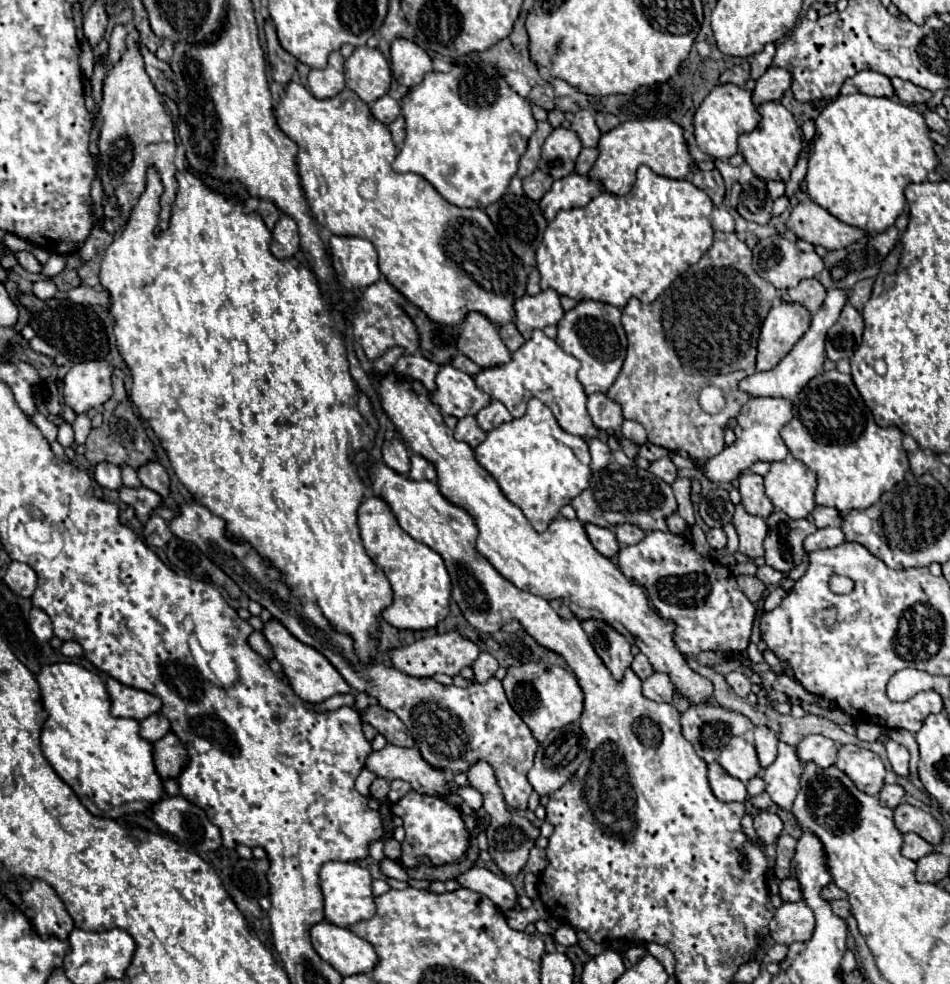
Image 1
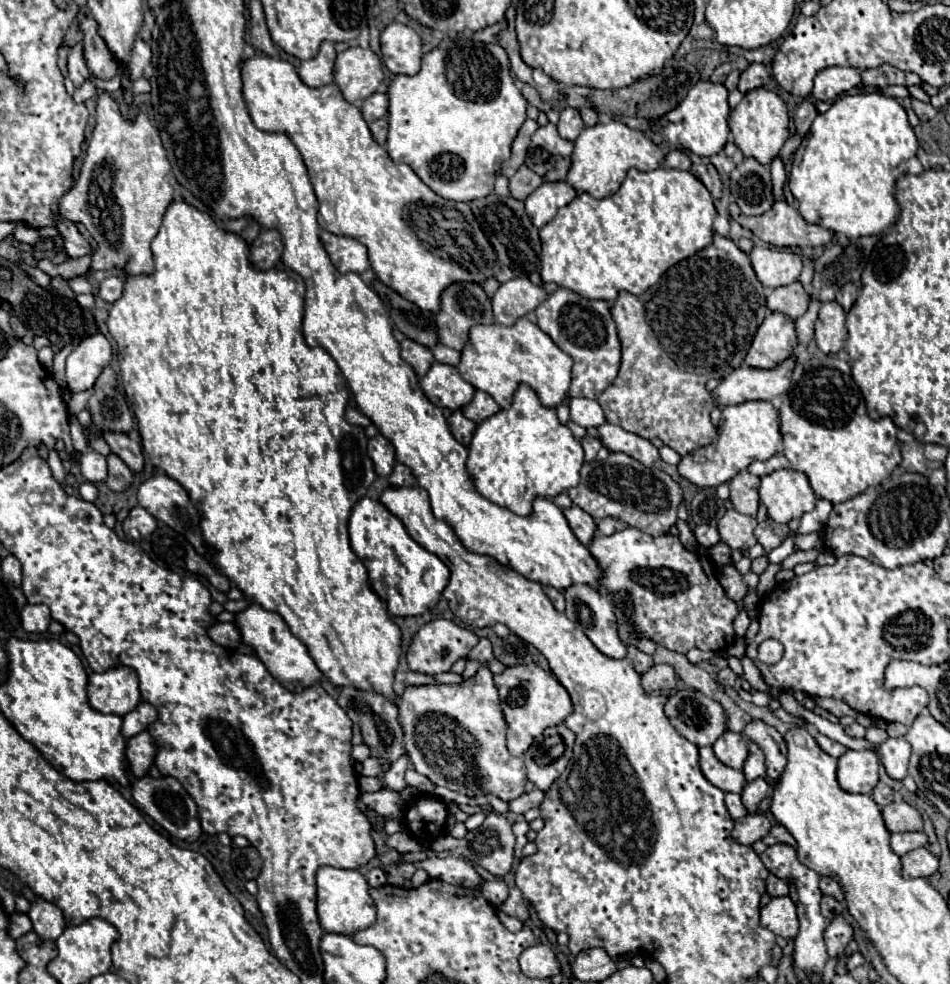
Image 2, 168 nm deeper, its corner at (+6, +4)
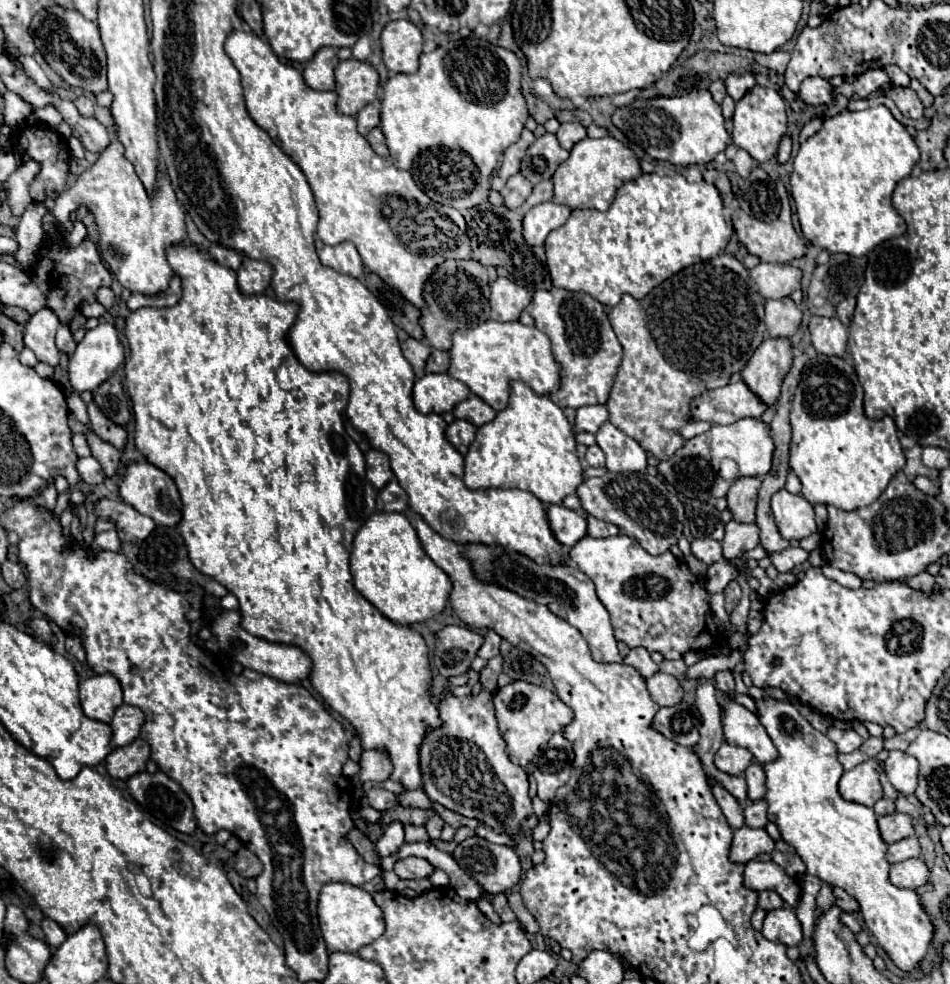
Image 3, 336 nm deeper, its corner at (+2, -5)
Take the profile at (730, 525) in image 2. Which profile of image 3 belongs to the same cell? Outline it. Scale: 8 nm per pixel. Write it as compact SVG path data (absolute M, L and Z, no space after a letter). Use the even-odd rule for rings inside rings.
M730 521L726 523L726 535L722 539L722 549L724 549L724 559L732 561L742 557L746 551L754 549L758 545L758 535L760 529L756 523L738 523L738 521Z

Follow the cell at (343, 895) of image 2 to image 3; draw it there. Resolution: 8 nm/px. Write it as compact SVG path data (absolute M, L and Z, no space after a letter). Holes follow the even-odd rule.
M328 883L320 889L318 923L320 923L320 931L330 953L334 951L356 953L360 947L370 945L384 933L382 911L374 903L372 895L366 893L362 887L354 887L346 883Z

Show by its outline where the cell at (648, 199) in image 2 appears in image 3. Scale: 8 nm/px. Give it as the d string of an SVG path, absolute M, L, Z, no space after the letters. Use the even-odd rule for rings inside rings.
M640 173L636 179L626 181L614 197L606 213L594 209L574 209L570 219L546 237L546 257L552 283L568 291L584 291L598 299L602 305L618 305L624 293L634 299L646 297L656 285L670 275L694 263L718 257L728 245L734 229L722 217L722 197L718 189L706 181L688 183L684 175L658 175Z

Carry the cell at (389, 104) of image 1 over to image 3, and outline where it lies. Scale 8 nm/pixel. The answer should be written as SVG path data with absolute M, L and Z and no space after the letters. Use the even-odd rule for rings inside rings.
M366 105L366 107L356 115L356 121L358 121L358 133L368 135L370 129L378 127L378 123L380 123L380 111L376 109L376 105Z

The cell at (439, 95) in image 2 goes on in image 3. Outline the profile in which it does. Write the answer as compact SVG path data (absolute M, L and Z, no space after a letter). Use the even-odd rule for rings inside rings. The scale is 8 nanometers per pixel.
M478 37L456 39L420 55L420 69L412 75L392 75L382 95L380 129L386 137L392 161L412 175L430 199L458 211L480 205L488 199L492 173L500 167L506 147L518 141L528 119L528 107L521 91L522 65L512 51Z

